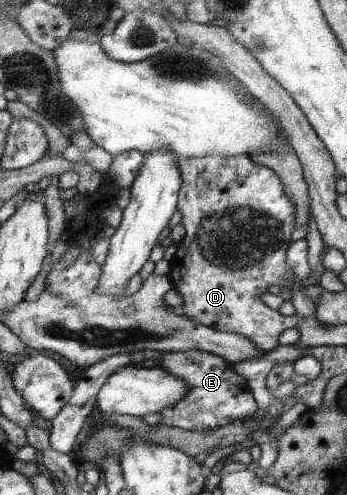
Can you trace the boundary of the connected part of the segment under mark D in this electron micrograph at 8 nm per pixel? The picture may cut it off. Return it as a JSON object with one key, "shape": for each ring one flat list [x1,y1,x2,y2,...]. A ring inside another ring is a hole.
{"shape":[[234,155,231,158,221,158,220,156,206,156,201,158,178,158,176,166,179,168,181,187,178,191,177,211,181,213,181,225,185,227,185,235,177,245,177,251,173,258,169,261,170,272,169,280,173,282,173,286,183,297,183,306,179,308,187,318,203,325,209,326,215,330,235,333,249,339,257,350,263,352,273,351,275,347,279,347,279,336,286,329,295,328,298,323,298,317,294,314,292,317,281,315,278,310,267,307,261,301,261,295,264,296,271,286,284,286,285,280,295,280,295,273,291,271,291,267,287,264,287,248,292,244,291,233,296,229,296,207,294,201,285,193,280,177,268,167,261,165,252,158,245,155]]}

